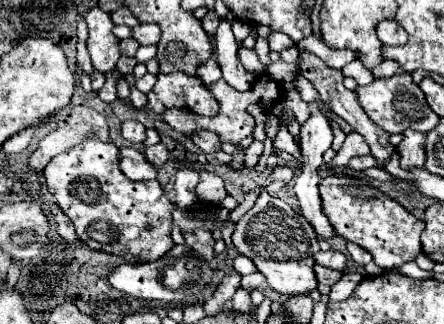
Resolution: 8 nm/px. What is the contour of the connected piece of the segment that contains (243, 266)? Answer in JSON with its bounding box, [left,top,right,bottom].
[234,254,258,274]

